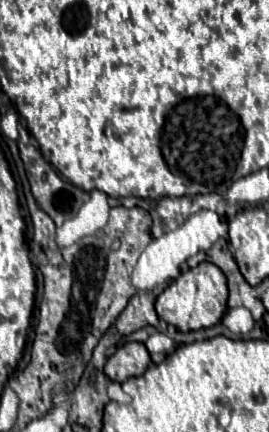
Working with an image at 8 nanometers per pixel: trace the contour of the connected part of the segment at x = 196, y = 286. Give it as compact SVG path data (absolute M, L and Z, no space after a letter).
M200 263L198 267L182 273L156 297L156 313L168 325L174 325L180 331L196 331L212 327L220 321L226 309L226 299L228 299L228 287L224 273L212 263Z

